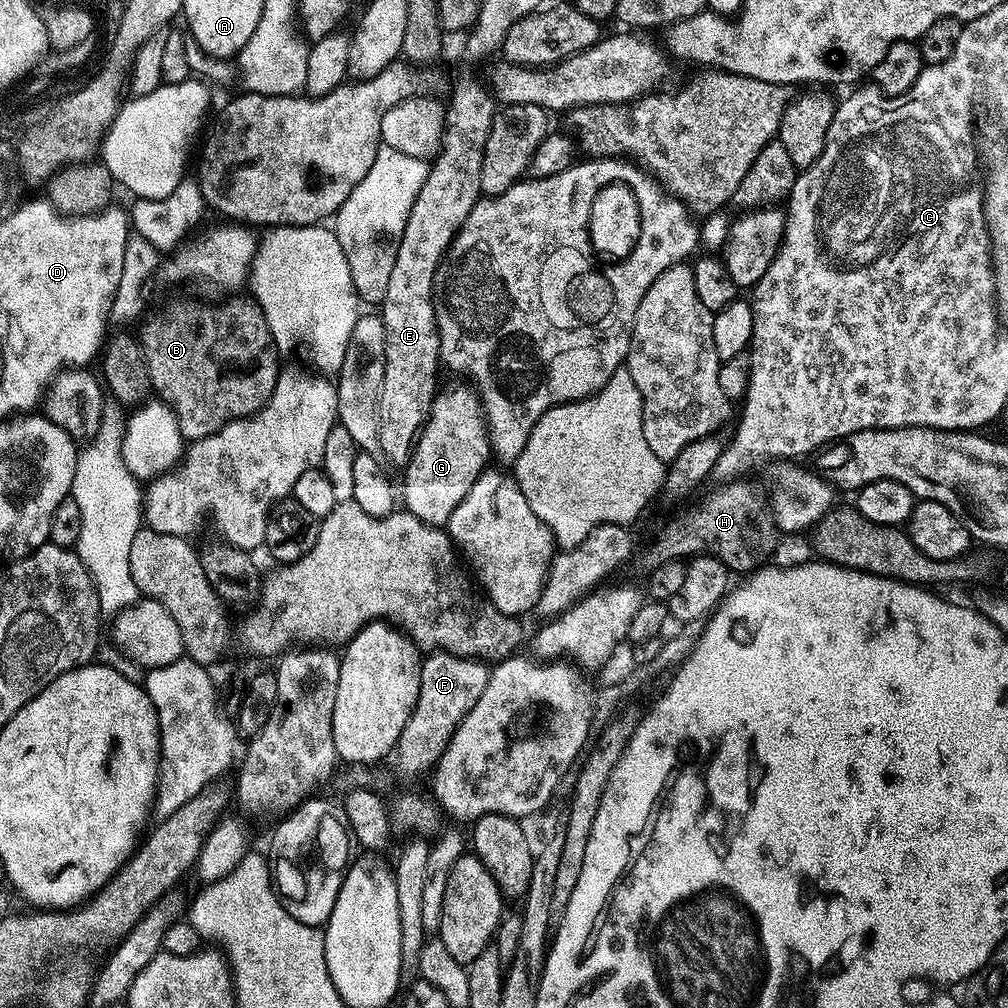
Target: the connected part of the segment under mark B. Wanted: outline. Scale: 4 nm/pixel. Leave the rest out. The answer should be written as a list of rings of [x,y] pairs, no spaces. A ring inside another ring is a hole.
[[[240,296],[224,300],[221,304],[203,304],[200,300],[172,300],[146,320],[139,325],[138,343],[148,363],[152,390],[176,415],[180,434],[185,441],[201,440],[231,420],[253,416],[260,411],[270,394],[274,394],[282,361],[276,357],[278,349],[272,341],[270,326],[266,326],[266,318],[255,300],[243,300]]]

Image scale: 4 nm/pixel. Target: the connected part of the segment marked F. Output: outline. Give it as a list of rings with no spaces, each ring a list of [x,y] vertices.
[[[434,652],[423,657],[418,702],[393,748],[392,762],[398,775],[418,778],[433,771],[462,718],[466,718],[474,702],[482,698],[489,671],[487,663],[467,660],[464,656],[452,656],[449,652]]]

